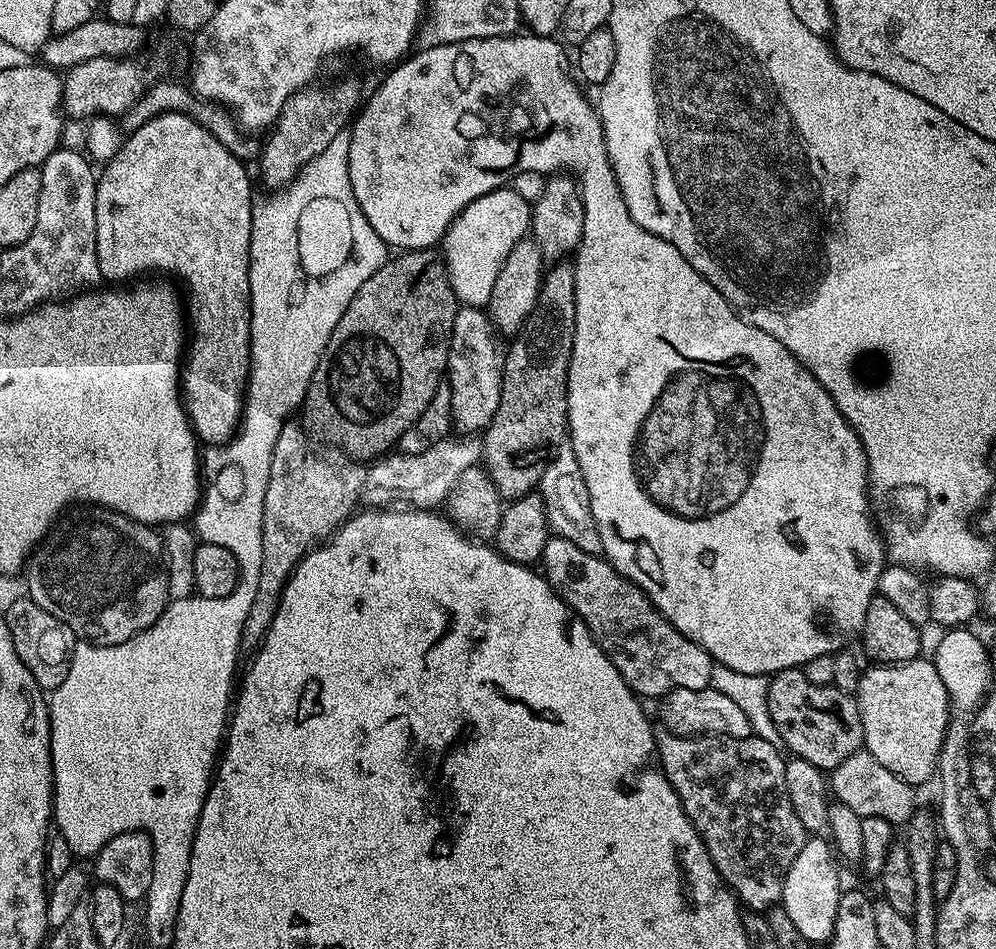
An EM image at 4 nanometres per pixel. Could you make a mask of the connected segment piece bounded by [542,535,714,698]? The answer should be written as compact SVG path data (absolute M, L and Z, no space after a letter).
M549 535L542 574L550 587L586 622L598 646L614 662L618 674L641 698L663 698L675 688L702 690L710 685L713 658L682 634L650 602L648 595L603 555L586 554L561 536Z

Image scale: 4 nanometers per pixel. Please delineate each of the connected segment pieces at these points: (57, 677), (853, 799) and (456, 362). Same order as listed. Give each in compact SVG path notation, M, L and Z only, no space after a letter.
M27 598L10 601L8 609L3 609L2 614L6 618L14 650L18 658L22 658L26 670L30 670L34 682L38 682L42 690L62 686L62 682L66 679L66 670L70 670L70 658L78 643L76 633L70 630L70 626L66 626L66 622L54 618L54 614L42 610L38 602Z
M867 750L850 754L842 766L831 769L830 792L839 803L850 806L854 814L862 818L886 818L886 822L894 826L907 825L908 819L918 810L917 789L898 778L898 774L890 774L890 770L886 770L886 766L882 766L882 762Z
M467 306L457 311L452 337L448 343L446 369L446 383L452 391L452 422L457 433L483 433L498 410L502 394L504 358L502 344L500 348L495 338L497 339L494 335L494 325L487 311Z

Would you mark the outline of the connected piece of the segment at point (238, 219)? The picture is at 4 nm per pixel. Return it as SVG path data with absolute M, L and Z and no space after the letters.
M164 112L127 133L119 154L103 167L96 181L96 253L101 277L105 281L128 280L139 272L173 272L188 291L186 320L191 336L182 364L182 399L197 441L208 446L227 444L239 432L252 361L250 234L254 199L244 164L191 114Z

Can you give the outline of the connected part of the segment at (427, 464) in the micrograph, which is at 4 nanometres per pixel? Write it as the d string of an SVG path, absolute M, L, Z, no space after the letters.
M442 439L430 446L430 450L422 450L422 454L406 454L396 450L377 459L369 467L361 494L363 503L370 508L411 506L425 510L439 509L447 501L454 482L458 482L463 472L477 467L482 460L479 439L452 439Z

